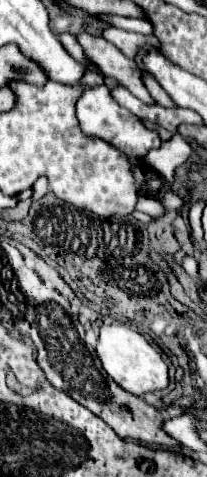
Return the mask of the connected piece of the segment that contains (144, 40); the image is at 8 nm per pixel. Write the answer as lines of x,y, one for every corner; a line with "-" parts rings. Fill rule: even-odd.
106,27
102,36
113,43
126,57
133,59
143,46
160,47
160,42
154,35
143,35
127,32
113,27

